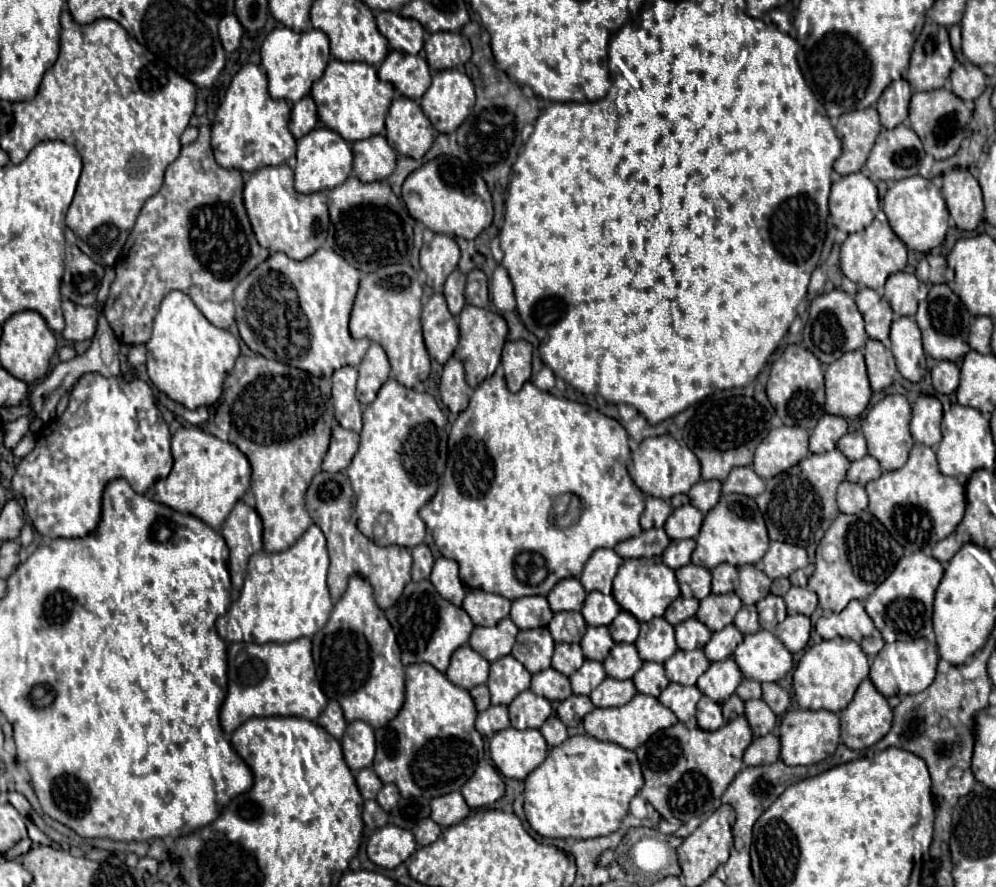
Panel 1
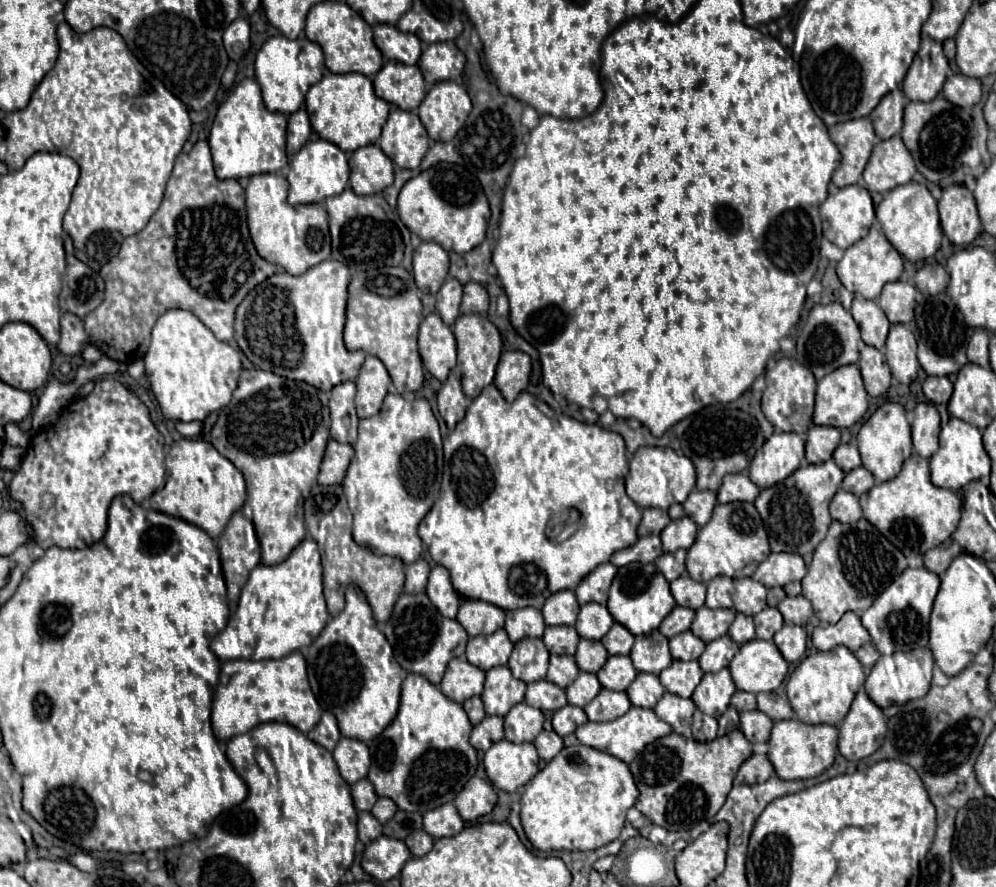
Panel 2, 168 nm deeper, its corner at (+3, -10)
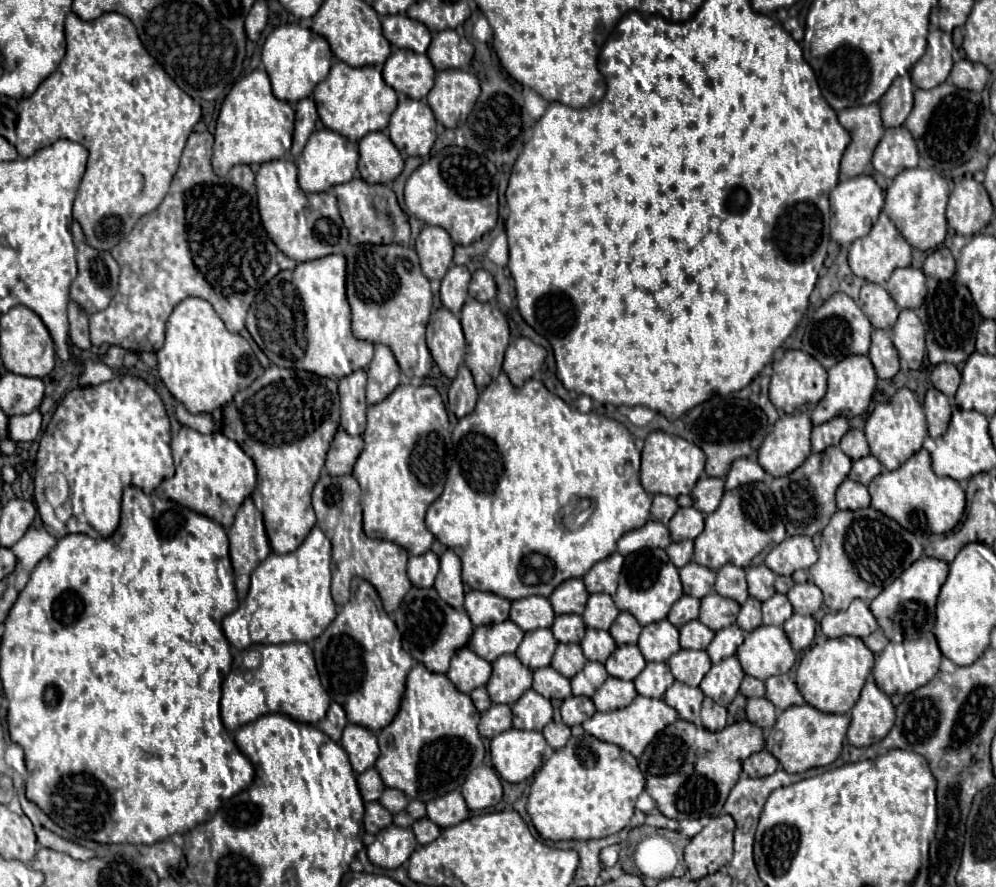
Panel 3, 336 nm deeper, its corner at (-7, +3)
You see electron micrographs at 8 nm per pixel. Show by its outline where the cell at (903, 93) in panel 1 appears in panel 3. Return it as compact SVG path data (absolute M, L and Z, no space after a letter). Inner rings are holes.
M899 76L893 80L889 90L879 100L885 128L895 128L905 122L913 108L913 90L915 86L909 76Z

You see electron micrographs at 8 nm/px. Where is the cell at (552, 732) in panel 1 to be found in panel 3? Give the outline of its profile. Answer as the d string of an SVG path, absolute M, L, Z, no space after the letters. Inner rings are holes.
M549 722L549 724L543 728L543 736L545 736L547 744L549 744L553 750L557 750L557 748L561 748L561 746L567 744L567 740L569 740L569 736L571 736L571 730L569 730L569 726L565 726L565 724Z

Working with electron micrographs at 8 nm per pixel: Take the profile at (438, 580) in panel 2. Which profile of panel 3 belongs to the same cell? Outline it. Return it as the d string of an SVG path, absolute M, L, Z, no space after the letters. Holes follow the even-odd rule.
M453 550L441 554L441 568L435 578L437 594L455 610L463 610L463 580L461 580L461 562Z

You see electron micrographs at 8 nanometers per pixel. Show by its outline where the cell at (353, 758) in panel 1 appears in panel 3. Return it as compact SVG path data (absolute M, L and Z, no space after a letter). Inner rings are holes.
M357 724L345 726L343 736L341 736L341 746L349 754L349 762L351 762L355 774L361 774L363 770L371 768L379 756L379 746L377 746L375 734Z

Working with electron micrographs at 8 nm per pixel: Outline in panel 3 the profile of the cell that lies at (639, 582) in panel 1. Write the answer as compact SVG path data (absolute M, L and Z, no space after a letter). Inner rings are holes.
M655 548L655 550L639 550L633 552L625 558L623 570L619 574L619 588L615 594L615 604L619 610L625 610L635 616L635 620L641 626L659 622L667 618L667 612L671 610L673 602L683 596L679 572L675 564L669 560L665 550Z

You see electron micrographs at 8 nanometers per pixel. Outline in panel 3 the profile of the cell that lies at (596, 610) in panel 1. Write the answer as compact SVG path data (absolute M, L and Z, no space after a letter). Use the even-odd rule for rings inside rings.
M591 594L585 606L585 612L583 612L583 622L587 628L609 630L617 614L619 610L609 594Z

